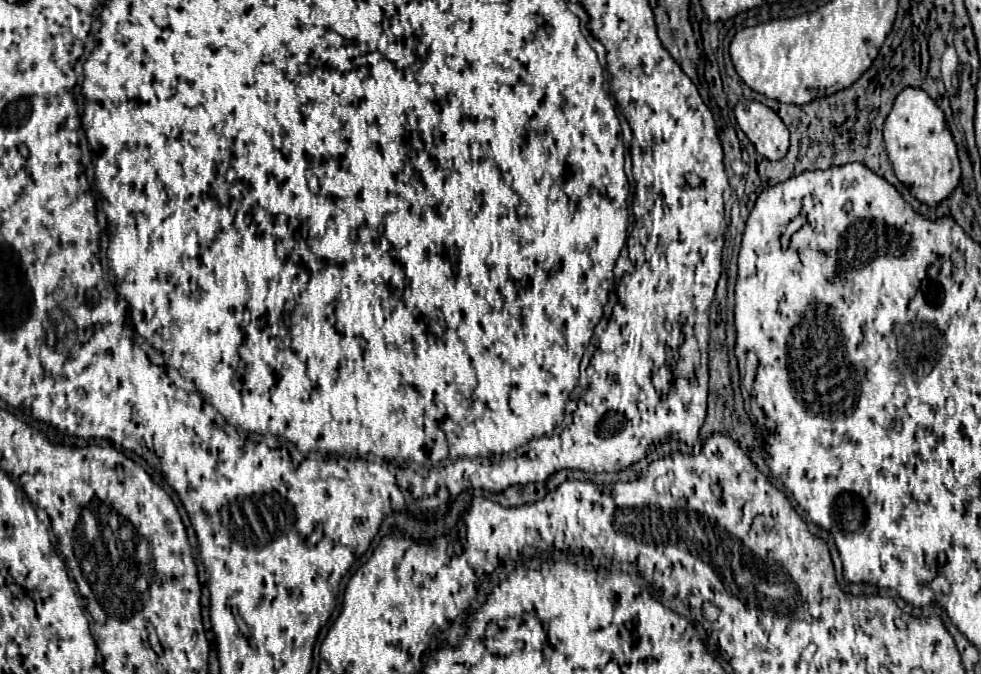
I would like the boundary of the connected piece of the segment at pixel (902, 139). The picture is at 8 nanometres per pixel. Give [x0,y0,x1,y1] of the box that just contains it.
[884,88,960,206]

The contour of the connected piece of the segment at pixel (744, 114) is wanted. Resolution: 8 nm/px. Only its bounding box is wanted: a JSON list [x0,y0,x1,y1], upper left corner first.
[734,100,788,160]

